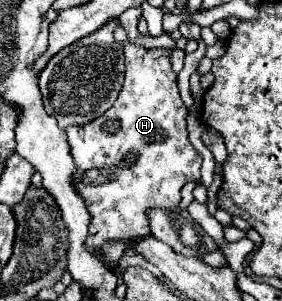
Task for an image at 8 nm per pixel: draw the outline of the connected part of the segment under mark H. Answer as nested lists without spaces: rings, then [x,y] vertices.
[[[115,27],[115,39],[123,45],[125,53],[125,81],[117,101],[99,119],[83,127],[67,129],[71,153],[77,165],[75,187],[85,199],[87,209],[93,217],[91,237],[87,239],[87,247],[91,251],[101,249],[109,239],[121,239],[125,247],[131,247],[135,241],[151,235],[145,211],[149,207],[177,207],[181,201],[181,187],[189,181],[201,179],[201,155],[189,143],[187,109],[179,97],[177,75],[169,67],[173,49],[145,49],[141,45],[133,45],[123,27]]]

